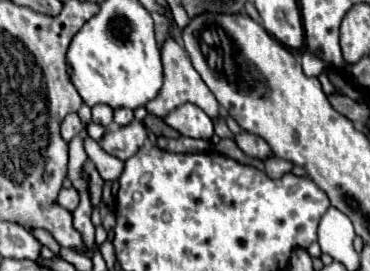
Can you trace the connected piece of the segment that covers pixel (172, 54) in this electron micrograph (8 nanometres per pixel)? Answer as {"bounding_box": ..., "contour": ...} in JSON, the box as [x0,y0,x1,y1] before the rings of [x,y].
{"bounding_box":[146,38,220,120],"contour":[[[166,38],[162,48],[160,48],[160,54],[162,54],[162,64],[164,64],[164,86],[162,86],[160,94],[146,104],[146,110],[150,114],[154,114],[154,116],[164,118],[174,108],[178,108],[178,106],[182,106],[186,102],[192,102],[192,104],[200,106],[212,120],[218,120],[220,118],[220,104],[218,104],[216,96],[210,92],[210,88],[206,86],[206,82],[194,70],[186,48],[182,44],[178,44],[174,38]]]}

